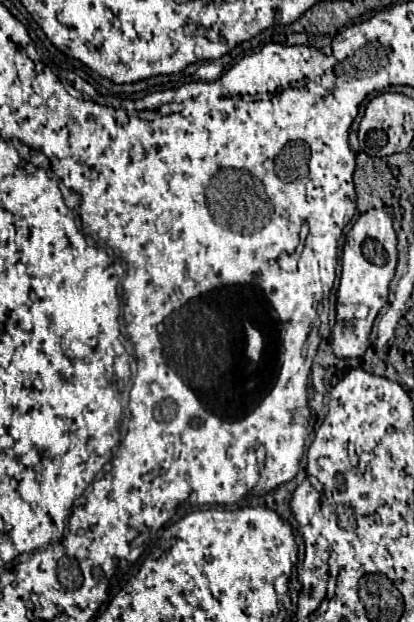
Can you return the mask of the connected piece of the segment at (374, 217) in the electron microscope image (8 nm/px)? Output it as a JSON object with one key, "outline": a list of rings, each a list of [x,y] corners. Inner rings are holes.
{"outline":[[[368,210],[366,214],[360,214],[360,218],[354,222],[352,230],[346,236],[344,252],[342,252],[342,276],[340,276],[340,288],[338,288],[338,302],[336,302],[336,324],[332,328],[332,348],[336,358],[362,358],[370,346],[370,330],[372,324],[380,312],[380,308],[388,302],[388,286],[394,278],[398,262],[398,250],[396,250],[396,232],[392,228],[392,220],[384,210]]]}

